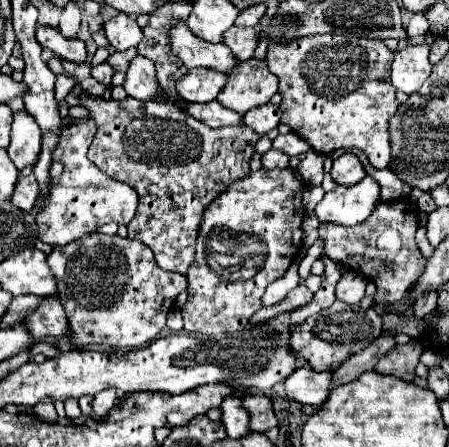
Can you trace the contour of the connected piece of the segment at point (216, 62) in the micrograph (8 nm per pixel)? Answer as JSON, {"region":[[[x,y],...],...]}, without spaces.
{"region":[[[182,19],[172,21],[172,27],[168,31],[168,41],[172,53],[178,59],[182,59],[182,63],[188,69],[210,67],[222,73],[230,73],[230,69],[238,63],[224,43],[204,41],[202,37],[194,35]]]}

